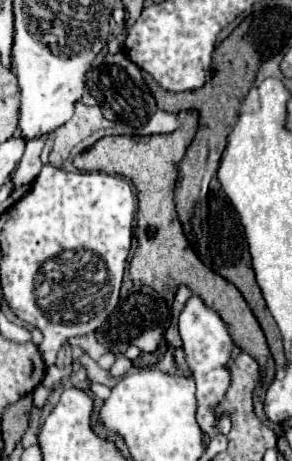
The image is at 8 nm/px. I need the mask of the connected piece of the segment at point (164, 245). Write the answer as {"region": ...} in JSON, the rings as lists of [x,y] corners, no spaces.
{"region":[[[193,111],[193,115],[179,117],[179,119],[183,119],[183,129],[173,131],[171,135],[149,135],[143,139],[135,139],[135,137],[127,137],[127,135],[103,137],[91,149],[77,155],[73,163],[81,171],[101,171],[101,173],[109,173],[109,175],[121,175],[121,177],[129,179],[137,189],[139,211],[137,211],[135,235],[137,235],[139,245],[137,245],[137,251],[128,265],[129,275],[135,289],[140,289],[143,285],[153,287],[155,291],[159,291],[159,295],[163,295],[167,306],[171,307],[179,285],[187,285],[193,291],[193,295],[201,297],[207,307],[211,307],[219,313],[219,317],[229,327],[231,339],[237,343],[237,347],[241,347],[245,353],[249,353],[259,363],[259,367],[263,369],[263,375],[273,377],[273,373],[275,373],[273,357],[269,353],[265,335],[263,335],[257,319],[253,317],[247,301],[243,299],[243,295],[239,293],[239,289],[233,283],[229,283],[221,275],[213,273],[199,261],[199,257],[191,251],[191,247],[183,235],[181,223],[177,219],[175,203],[173,203],[173,189],[175,189],[175,181],[177,181],[177,163],[183,159],[195,131],[197,131],[197,111]]]}

